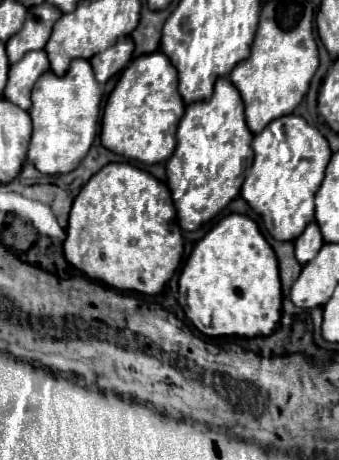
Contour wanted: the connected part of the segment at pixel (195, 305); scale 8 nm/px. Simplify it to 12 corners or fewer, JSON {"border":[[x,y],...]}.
{"border":[[255,221],[195,245],[179,305],[207,337],[267,337],[279,269]]}

